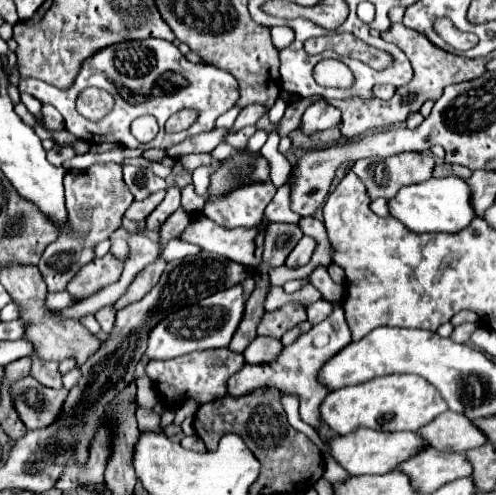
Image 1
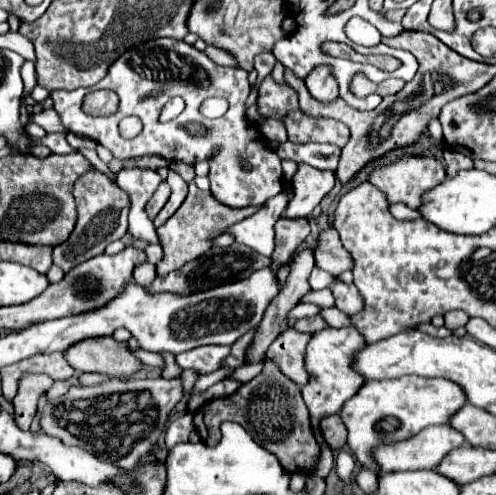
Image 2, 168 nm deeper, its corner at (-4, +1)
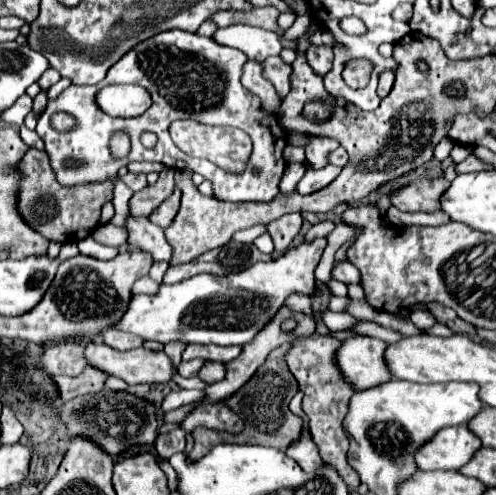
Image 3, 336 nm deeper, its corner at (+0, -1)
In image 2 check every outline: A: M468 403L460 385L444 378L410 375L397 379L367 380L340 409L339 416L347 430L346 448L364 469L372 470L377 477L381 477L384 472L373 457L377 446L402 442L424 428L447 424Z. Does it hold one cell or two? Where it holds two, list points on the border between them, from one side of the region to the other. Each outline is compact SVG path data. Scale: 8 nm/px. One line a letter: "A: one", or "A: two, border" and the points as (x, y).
A: one

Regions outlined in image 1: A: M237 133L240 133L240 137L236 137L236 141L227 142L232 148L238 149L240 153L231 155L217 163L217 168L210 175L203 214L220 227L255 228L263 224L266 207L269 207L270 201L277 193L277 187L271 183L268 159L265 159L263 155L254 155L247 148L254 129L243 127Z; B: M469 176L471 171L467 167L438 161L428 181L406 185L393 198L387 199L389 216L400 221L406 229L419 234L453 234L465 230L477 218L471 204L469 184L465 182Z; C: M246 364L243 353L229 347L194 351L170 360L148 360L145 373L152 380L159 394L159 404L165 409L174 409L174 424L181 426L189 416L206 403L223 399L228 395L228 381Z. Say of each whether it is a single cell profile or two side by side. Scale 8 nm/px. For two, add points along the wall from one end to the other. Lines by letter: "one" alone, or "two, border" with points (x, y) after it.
A: two, border (270, 182), (246, 183), (236, 190), (223, 194), (216, 199), (206, 201)
B: two, border (433, 176), (453, 175), (464, 180)
C: two, border (198, 407), (191, 398), (188, 398), (175, 410)

